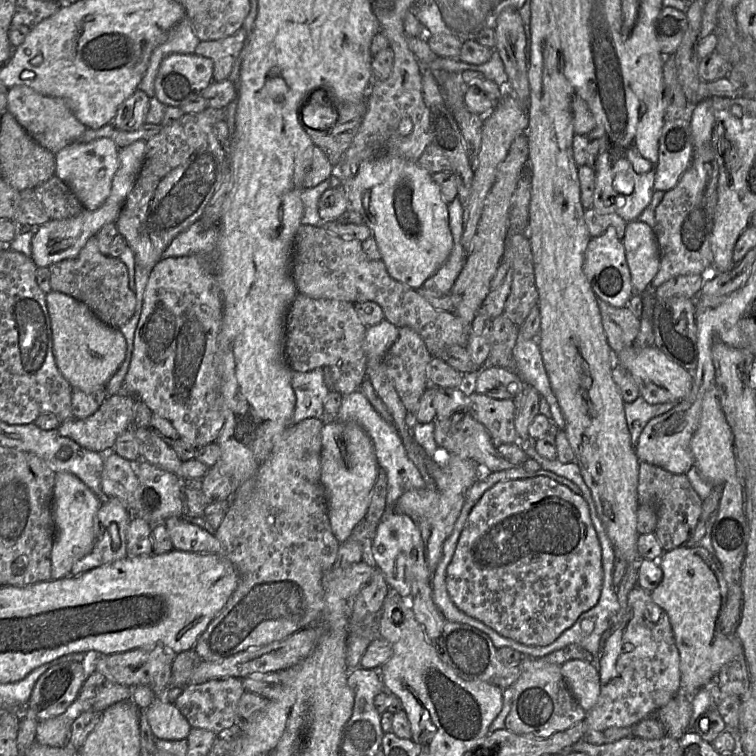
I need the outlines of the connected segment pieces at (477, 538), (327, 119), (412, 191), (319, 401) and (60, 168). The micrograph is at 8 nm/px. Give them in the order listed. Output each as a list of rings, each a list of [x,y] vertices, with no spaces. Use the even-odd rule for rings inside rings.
[[[545,476],[498,482],[486,490],[471,509],[459,535],[456,549],[446,570],[446,587],[455,606],[465,614],[483,622],[500,635],[527,646],[547,646],[553,643],[577,618],[598,601],[602,587],[601,547],[592,524],[589,507],[580,494]]]
[[[313,92],[307,97],[301,110],[301,118],[308,128],[326,131],[337,122],[336,107],[323,99],[328,97],[331,98],[325,92]]]
[[[344,156],[340,163],[333,168],[333,175],[340,179],[340,186],[344,189],[349,206],[348,209],[354,209],[364,219],[365,224],[371,229],[372,234],[376,240],[381,260],[385,264],[388,274],[396,281],[408,285],[410,288],[416,290],[423,286],[424,282],[432,276],[441,265],[449,258],[453,248],[453,236],[449,226],[448,204],[442,198],[439,186],[432,179],[426,169],[421,167],[417,162],[409,161],[401,157],[383,157],[375,160],[368,161],[344,161]]]
[[[323,368],[308,372],[291,372],[290,381],[296,403],[290,425],[307,418],[320,419],[324,411],[325,398],[330,392],[324,381]]]
[[[98,138],[88,143],[75,141],[55,155],[55,174],[61,179],[84,209],[98,209],[111,191],[112,179],[119,167],[119,148],[111,138]]]

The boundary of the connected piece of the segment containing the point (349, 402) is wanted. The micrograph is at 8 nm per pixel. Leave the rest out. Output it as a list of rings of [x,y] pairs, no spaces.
[[[360,390],[342,396],[342,403],[335,420],[339,422],[354,422],[370,437],[378,465],[383,468],[387,476],[387,506],[394,504],[409,490],[426,488],[423,476],[417,466],[407,456],[402,439],[394,426],[378,414]]]

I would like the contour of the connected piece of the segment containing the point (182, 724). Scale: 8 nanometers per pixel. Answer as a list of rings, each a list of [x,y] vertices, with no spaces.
[[[155,697],[146,709],[146,717],[155,739],[176,740],[187,738],[192,727],[175,703]]]

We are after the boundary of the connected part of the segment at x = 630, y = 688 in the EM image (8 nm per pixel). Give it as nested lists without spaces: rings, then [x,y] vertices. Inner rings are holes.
[[[639,585],[629,592],[623,621],[606,640],[596,667],[600,694],[593,708],[586,712],[587,732],[633,727],[680,691],[679,654],[669,618]]]

